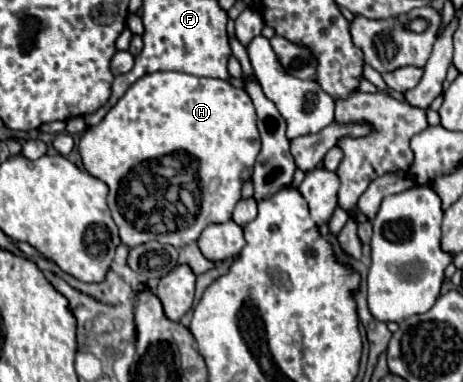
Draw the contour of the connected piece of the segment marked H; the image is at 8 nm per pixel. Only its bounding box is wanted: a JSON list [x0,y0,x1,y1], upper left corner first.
[78,71,260,247]

